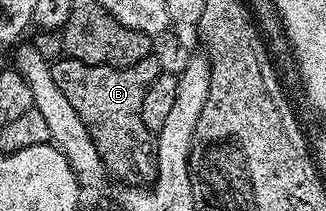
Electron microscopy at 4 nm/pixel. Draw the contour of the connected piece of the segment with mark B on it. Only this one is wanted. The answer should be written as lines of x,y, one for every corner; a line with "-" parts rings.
62,57
51,67
53,80
57,80
57,88
65,92
65,100
77,108
77,116
89,128
89,136
93,136
93,144
97,144
97,152
103,157
103,164
112,175
115,174
123,184
143,184
154,175
157,165
157,146
153,141
153,131
145,128
145,120
141,120
141,100
145,100
145,92
149,92
149,84
158,76
159,63
154,57
141,60
132,66
90,66
76,58

